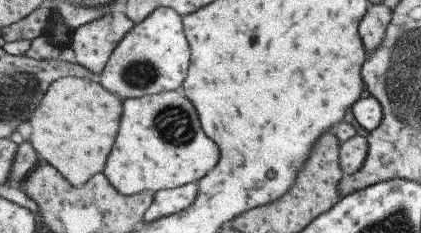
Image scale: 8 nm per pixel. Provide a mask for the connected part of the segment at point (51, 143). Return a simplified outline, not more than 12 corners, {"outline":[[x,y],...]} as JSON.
{"outline":[[98,82],[48,85],[28,144],[70,186],[104,169],[121,101]]}

